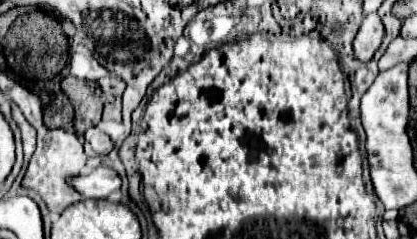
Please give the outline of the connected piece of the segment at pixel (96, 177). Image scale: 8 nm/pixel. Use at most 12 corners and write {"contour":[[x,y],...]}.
{"contour":[[98,166],[70,184],[88,198],[120,190],[116,170]]}

